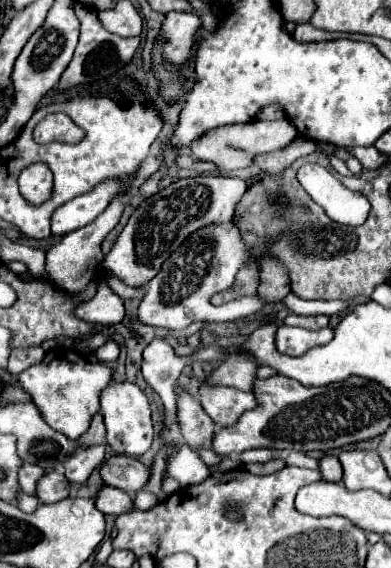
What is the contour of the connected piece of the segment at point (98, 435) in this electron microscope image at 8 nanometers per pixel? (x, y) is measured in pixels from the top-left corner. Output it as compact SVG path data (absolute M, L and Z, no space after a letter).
M96 413L92 417L92 423L90 423L90 429L86 435L82 435L76 445L96 445L96 443L104 443L104 435L106 435L106 429L104 429L104 421L102 421L102 413Z

